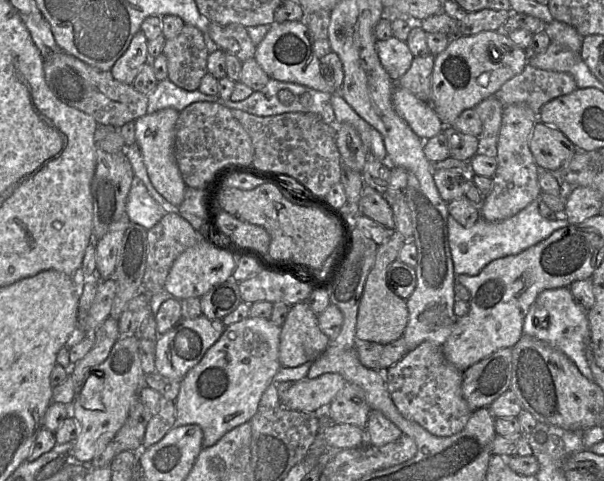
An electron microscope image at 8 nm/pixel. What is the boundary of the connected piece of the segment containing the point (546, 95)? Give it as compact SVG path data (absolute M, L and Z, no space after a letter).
M528 63L520 74L505 82L493 95L504 107L523 104L538 117L544 104L576 88L570 73L542 70Z

